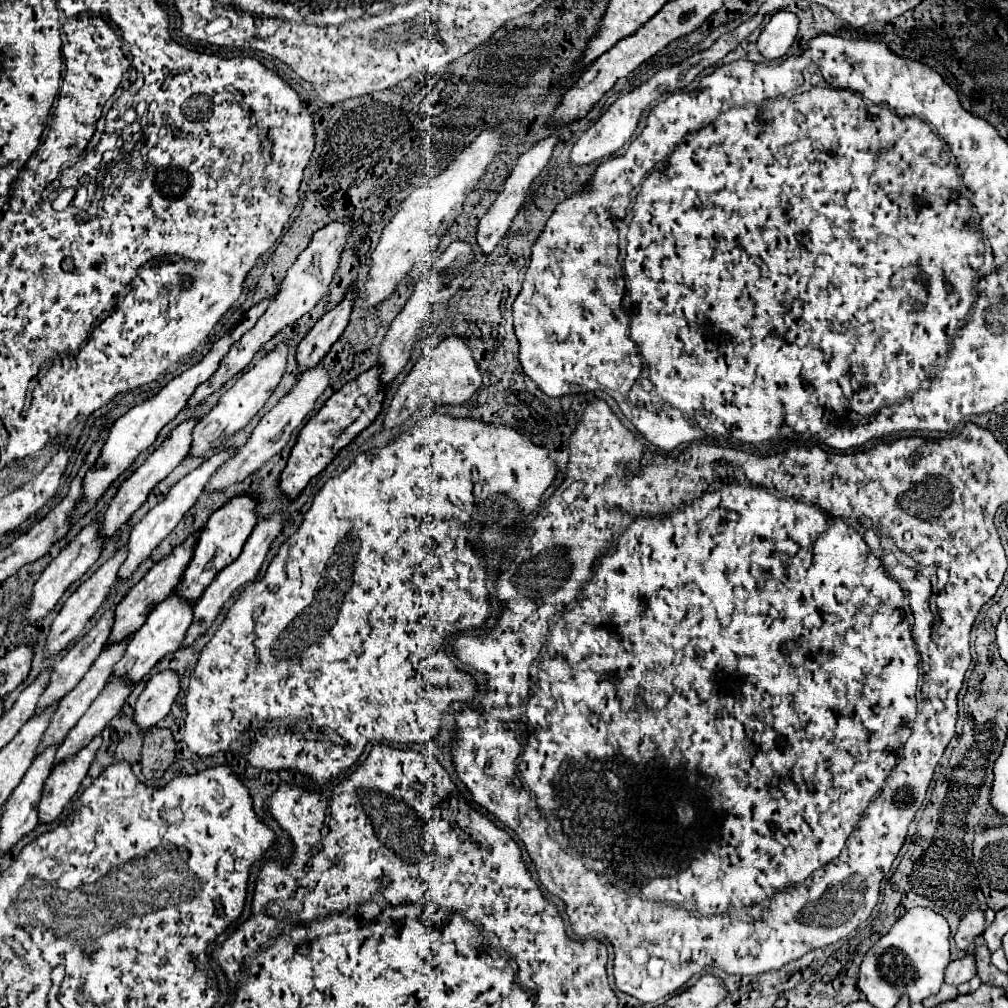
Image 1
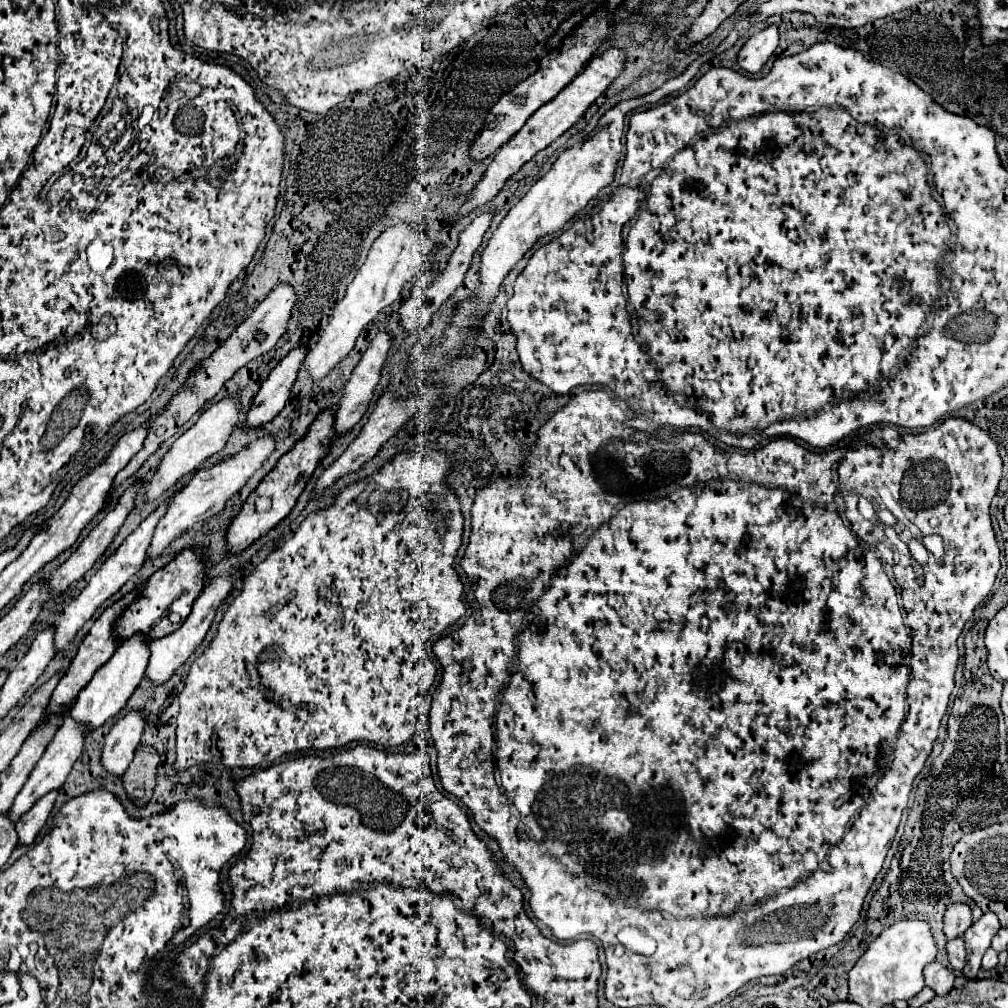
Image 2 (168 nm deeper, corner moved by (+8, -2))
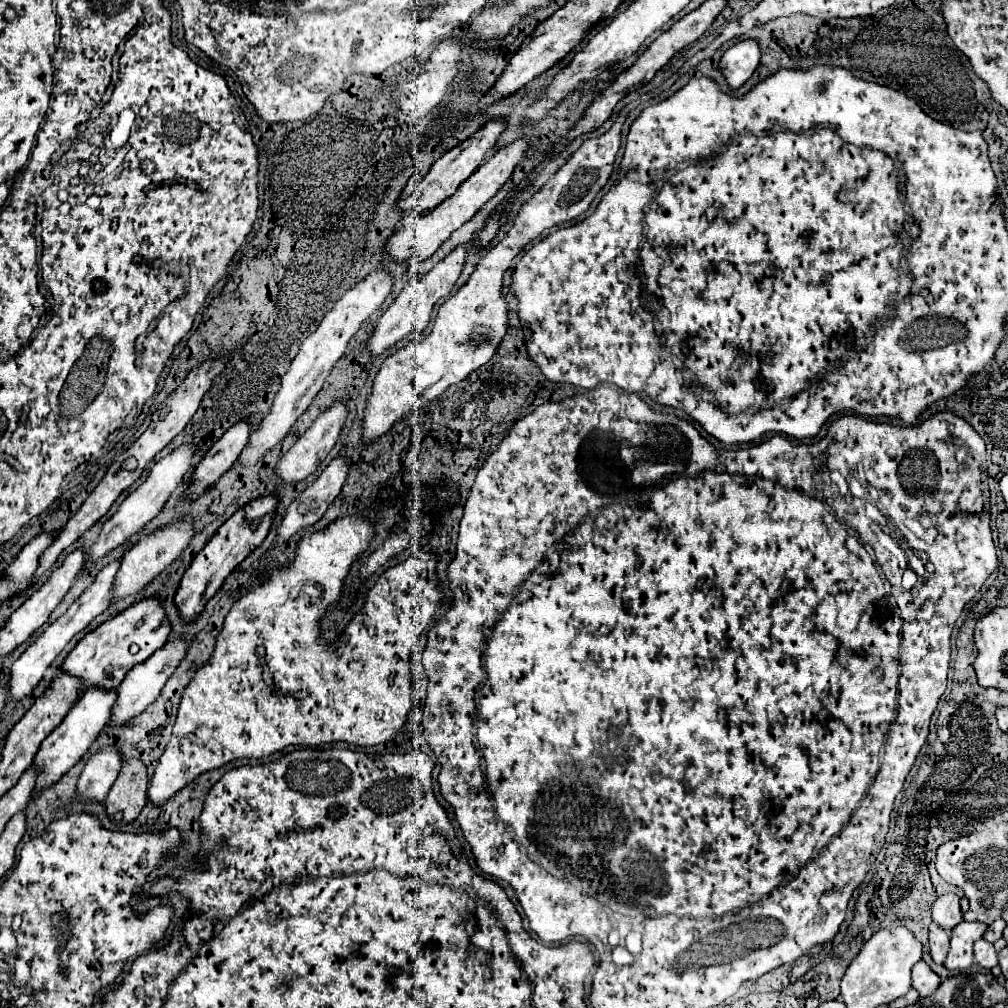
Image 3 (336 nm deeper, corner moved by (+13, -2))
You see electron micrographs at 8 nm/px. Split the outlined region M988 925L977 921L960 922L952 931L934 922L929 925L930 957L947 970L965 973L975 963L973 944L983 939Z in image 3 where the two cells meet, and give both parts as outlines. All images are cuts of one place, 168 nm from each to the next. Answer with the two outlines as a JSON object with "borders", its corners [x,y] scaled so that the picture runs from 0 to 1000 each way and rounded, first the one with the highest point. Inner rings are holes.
{"borders":[[[[958,912],[944,922],[941,943],[936,956],[939,962],[957,965],[964,959],[967,955],[965,937],[975,932],[978,923],[979,917]]],[[[927,915],[922,918],[922,944],[923,949],[930,957],[935,958],[941,943],[943,924],[937,923]]]]}

